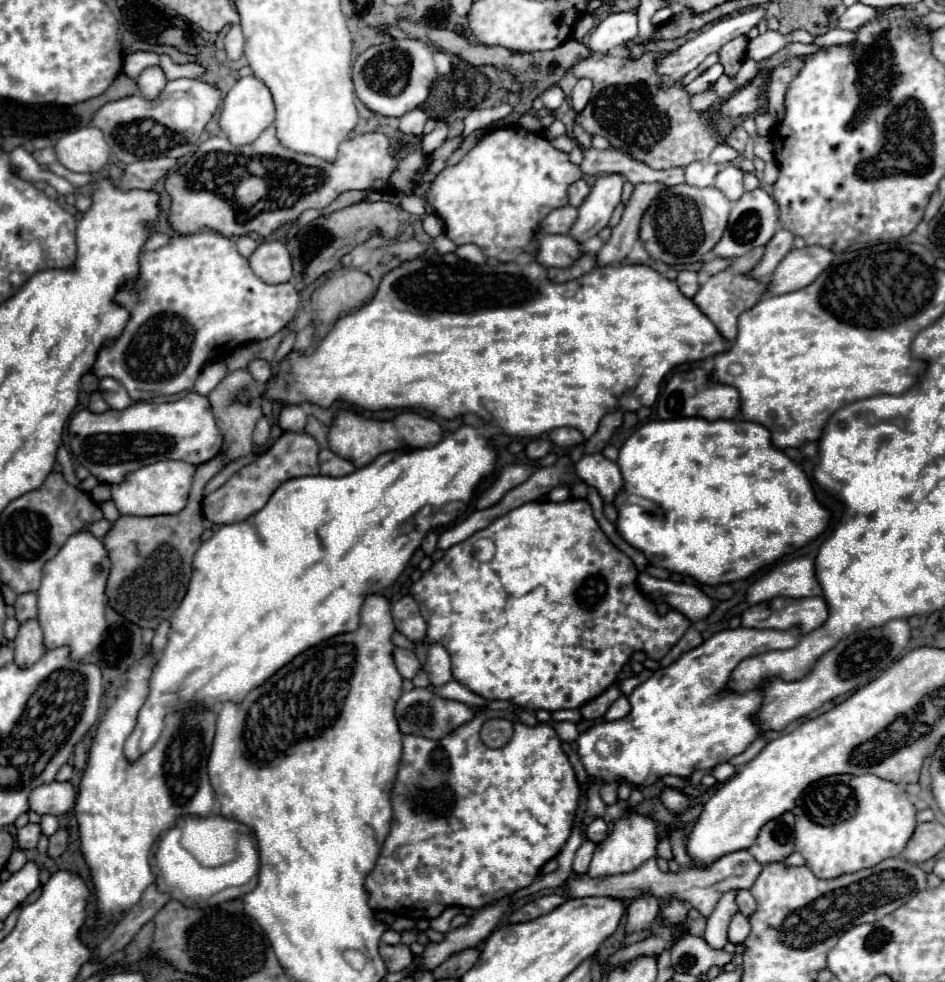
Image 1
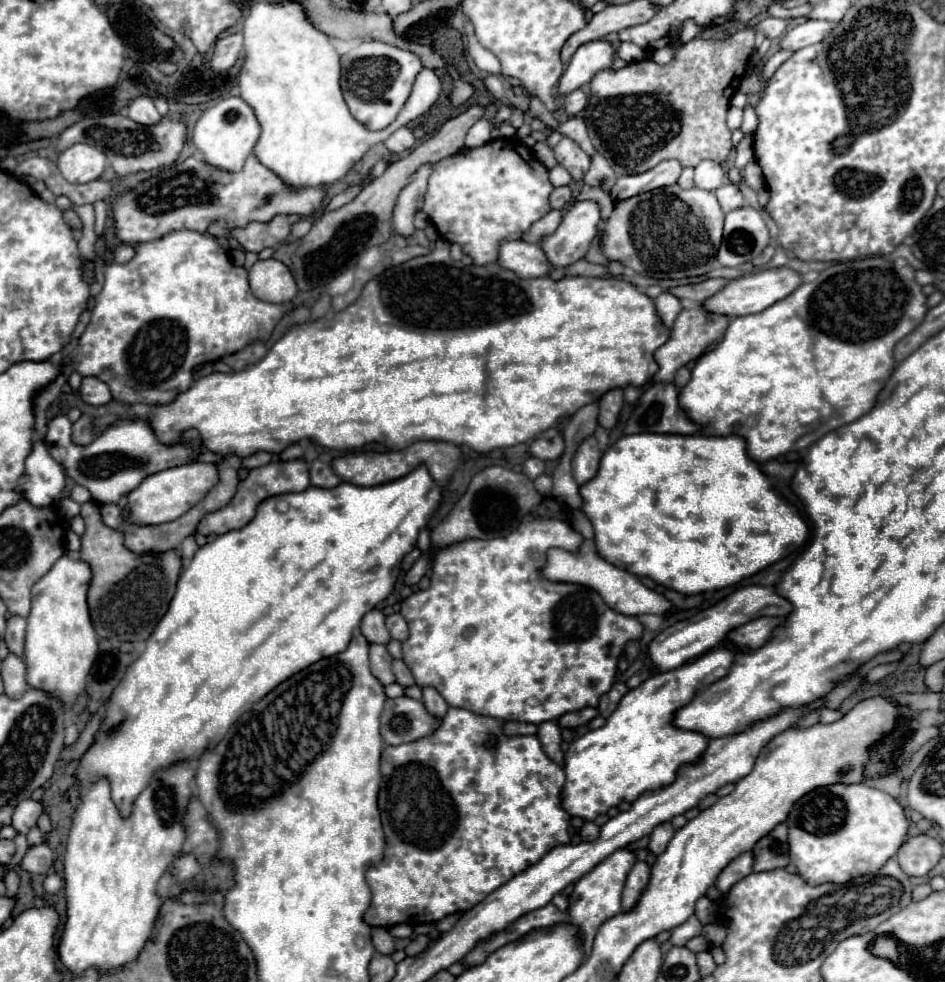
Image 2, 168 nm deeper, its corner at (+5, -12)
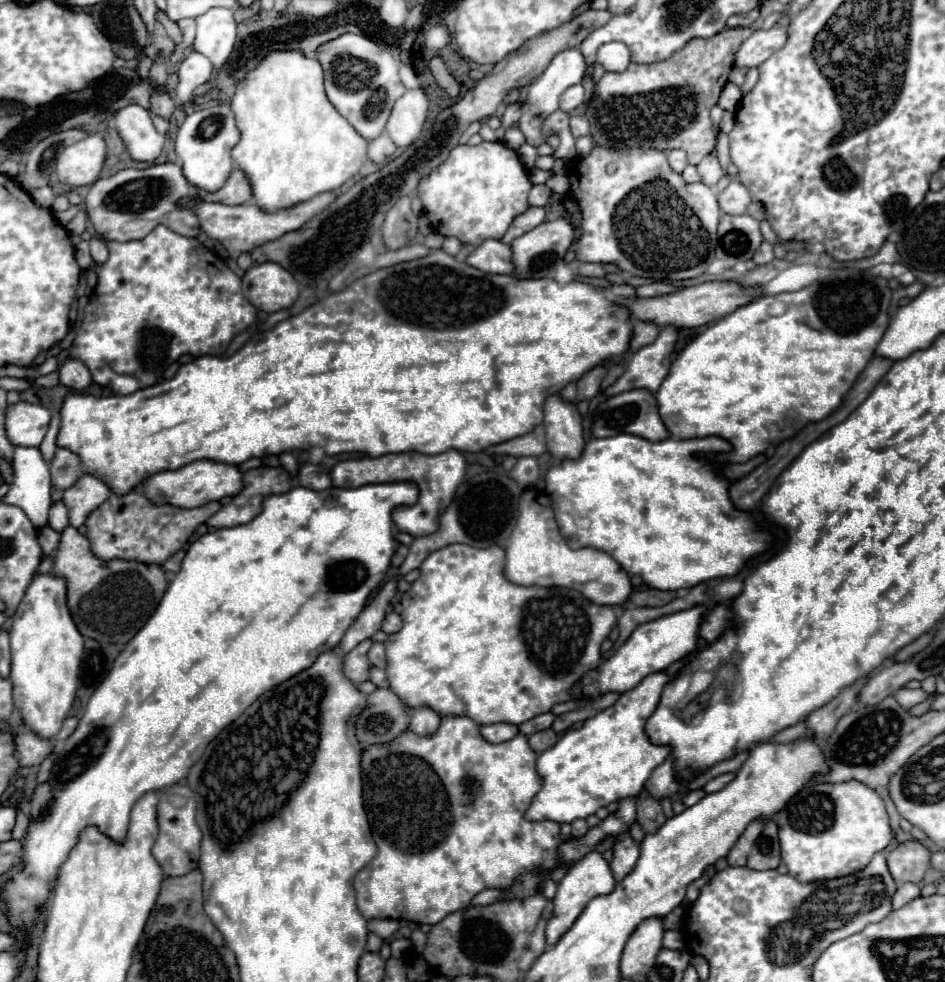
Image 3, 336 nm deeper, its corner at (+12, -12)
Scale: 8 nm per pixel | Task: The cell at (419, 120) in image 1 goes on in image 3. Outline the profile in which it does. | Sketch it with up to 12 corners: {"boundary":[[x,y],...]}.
{"boundary":[[386,133],[372,139],[368,157],[374,163],[386,163],[398,151]]}

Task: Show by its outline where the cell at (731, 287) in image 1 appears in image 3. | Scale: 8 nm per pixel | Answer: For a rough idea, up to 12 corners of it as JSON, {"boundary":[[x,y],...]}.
{"boundary":[[674,325],[630,357],[604,395],[640,387],[656,393],[678,343]]}

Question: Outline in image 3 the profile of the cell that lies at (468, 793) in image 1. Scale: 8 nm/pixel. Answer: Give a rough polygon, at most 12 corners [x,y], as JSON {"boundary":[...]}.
{"boundary":[[526,735],[364,749],[366,919],[436,925],[558,865]]}

